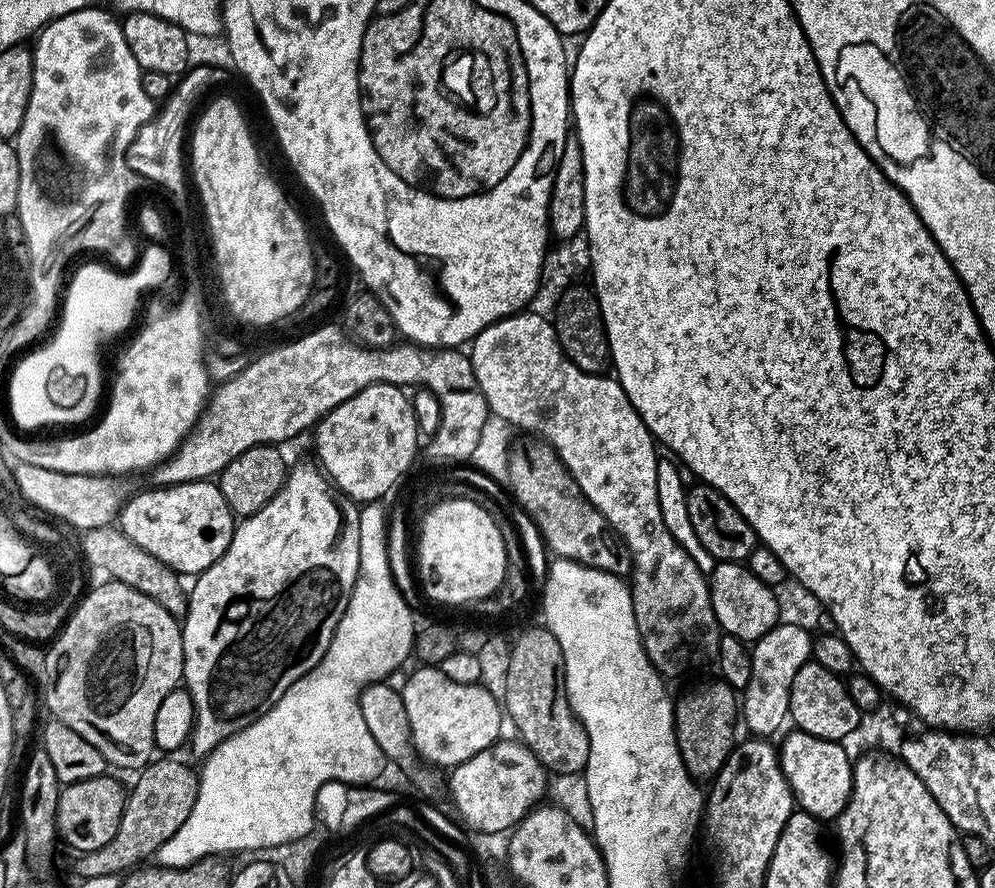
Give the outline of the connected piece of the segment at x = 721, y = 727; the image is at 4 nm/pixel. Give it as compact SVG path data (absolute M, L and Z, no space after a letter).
M721 680L704 682L690 689L680 700L675 701L673 709L673 737L678 742L679 753L682 754L683 764L691 773L693 779L706 780L715 777L726 758L736 745L734 738L734 720L738 718L738 696L735 689Z

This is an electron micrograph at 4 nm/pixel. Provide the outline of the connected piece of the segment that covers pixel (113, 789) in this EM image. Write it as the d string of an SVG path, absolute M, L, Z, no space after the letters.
M111 774L86 778L61 787L60 801L56 810L56 831L76 852L83 854L106 846L118 831L122 820L126 788L119 784Z

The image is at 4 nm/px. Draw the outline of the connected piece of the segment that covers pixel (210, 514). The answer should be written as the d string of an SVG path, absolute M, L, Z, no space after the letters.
M211 479L191 480L185 484L171 486L152 486L149 492L140 492L129 495L118 517L118 527L124 532L126 538L136 543L146 553L170 567L177 574L192 572L199 574L205 572L230 546L232 529L234 527L234 515L227 504L226 498L220 492L220 487Z

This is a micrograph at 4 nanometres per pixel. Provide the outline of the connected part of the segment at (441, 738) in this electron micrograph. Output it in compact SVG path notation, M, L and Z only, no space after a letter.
M436 666L417 669L409 675L403 697L412 731L412 746L421 761L448 770L474 758L474 754L501 739L502 704L484 689L483 683L454 682Z

